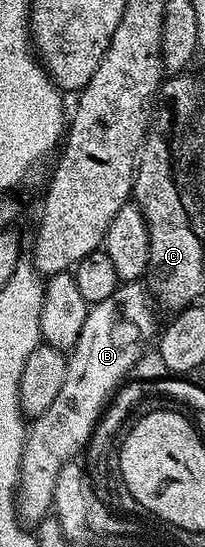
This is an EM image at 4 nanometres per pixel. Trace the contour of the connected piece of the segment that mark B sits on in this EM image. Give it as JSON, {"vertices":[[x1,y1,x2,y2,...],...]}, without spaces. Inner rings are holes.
{"vertices":[[142,282,122,284,113,297,105,297,105,301,90,304,85,325,81,325,75,346,67,355,65,381,53,405,49,405,45,413,34,416,23,443,17,511,24,524,38,525,52,514,53,485,57,483,57,473,63,464,72,462,78,456,75,455,78,451,80,454,86,448,113,393,130,376,127,374,142,357,147,342,150,339,152,342,157,331,154,310,153,296]]}

